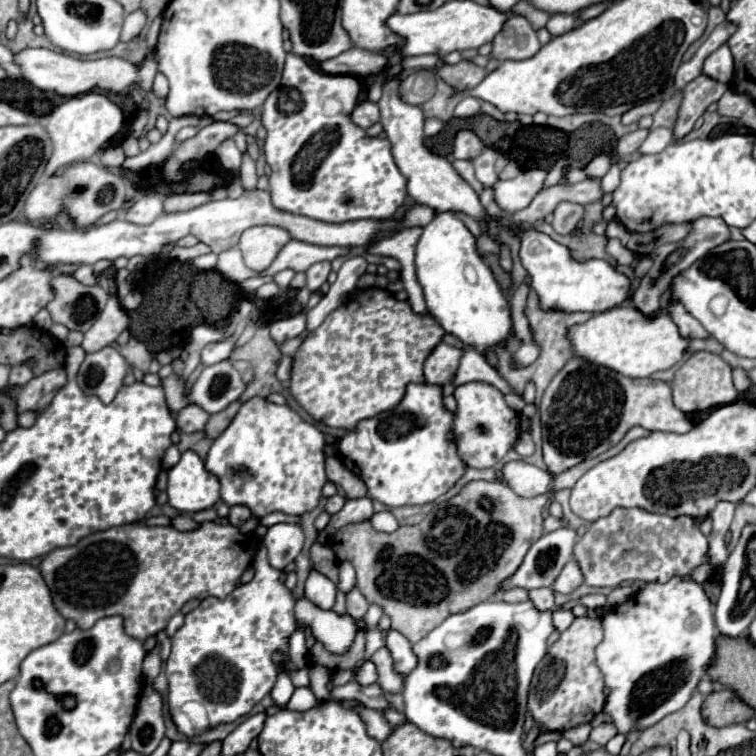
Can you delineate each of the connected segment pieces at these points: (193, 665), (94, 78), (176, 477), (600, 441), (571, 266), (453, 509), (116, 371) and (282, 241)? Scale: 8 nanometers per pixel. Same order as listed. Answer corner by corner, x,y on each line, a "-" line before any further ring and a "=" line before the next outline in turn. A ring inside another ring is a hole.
263,543
257,547
257,553
251,565
255,569
255,577
251,583
237,585
233,593
229,593
225,599
217,599
217,597
203,599
197,609
185,615
183,627
171,637
173,649
165,667
167,681
169,681
167,703
169,703
173,721
183,733
185,733
185,715
181,713
181,705
189,701
201,703
207,711
211,727
215,727
219,723
231,723
237,717
247,715
271,691
271,687
277,681
279,667
273,663
271,655
275,651
285,651
287,637
289,633
293,633
297,625
293,615
295,601
291,597
291,591
281,581
281,571
269,565
267,549
=
27,47
19,53
15,53
15,63
21,67
23,79
27,83
31,83
33,87
37,87
41,91
53,91
53,93
63,95
63,97
75,97
79,93
87,93
87,91
93,91
93,89
123,93
135,81
145,91
149,91
151,83
153,83
153,77
157,73
155,53
151,53
143,63
139,63
135,67
133,63
129,63
125,59
117,59
117,57
107,57
107,59
97,59
97,61
83,61
83,59
75,59
75,57
69,57
69,55
51,51
51,49
=
185,451
181,461
169,469
167,475
167,495
171,507
183,513
195,513
217,503
219,479
205,469
203,459
195,451
=
579,357
569,359
567,365
553,377
553,381
543,393
539,413
543,425
543,457
553,475
559,475
585,459
593,459
605,453
607,449
617,445
631,427
639,425
649,431
675,431
675,433
687,433
689,429
695,427
695,423
691,423
687,415
673,405
669,383
653,379
629,379
=
507,219
509,233
519,237
519,259
525,267
527,275
531,277
531,289
539,297
541,309
559,309
559,311
589,311
589,313
601,313
611,307
621,305
627,299
629,293
629,279
621,275
611,263
603,259
589,259
589,261
575,261
571,251
553,241
549,235
535,231
535,229
521,229
=
469,481
455,497
435,505
419,525
399,527
393,533
381,533
373,529
371,521
351,523
329,535
327,543
337,561
347,559
355,567
357,587
365,599
381,605
385,615
389,615
393,621
391,627
401,631
411,643
417,643
449,615
463,613
465,609
495,597
497,585
519,569
533,541
543,535
541,511
547,501
549,493
525,499
513,493
513,489
503,481
=
103,347
97,353
85,355
85,361
77,373
77,383
85,395
95,395
103,403
111,403
123,387
127,369
129,365
117,349
=
251,227
241,235
239,249
243,253
245,265
253,271
267,269
277,253
291,241
291,235
281,227

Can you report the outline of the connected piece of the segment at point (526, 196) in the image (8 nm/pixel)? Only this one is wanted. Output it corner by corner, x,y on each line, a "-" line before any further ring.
529,169
521,171
515,179
497,181
493,185
495,203
505,213
517,213
525,209
531,203
531,199
541,191
547,173
547,169

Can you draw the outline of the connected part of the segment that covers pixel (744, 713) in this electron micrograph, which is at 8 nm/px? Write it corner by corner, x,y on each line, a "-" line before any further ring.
721,689
707,695
701,707
701,715
709,725
725,727
749,721
755,715
755,711
749,705
745,705
731,689

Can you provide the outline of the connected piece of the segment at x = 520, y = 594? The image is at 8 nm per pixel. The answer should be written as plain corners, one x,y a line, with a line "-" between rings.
507,589
501,595
501,599
507,603
519,603
519,601
527,601
529,595
527,595
527,589

